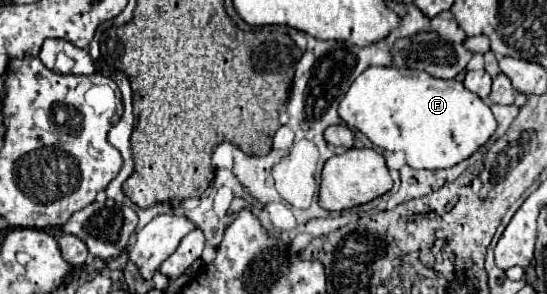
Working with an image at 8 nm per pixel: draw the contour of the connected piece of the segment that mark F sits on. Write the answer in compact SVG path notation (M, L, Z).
M370 66L366 68L350 86L346 96L338 106L338 116L348 128L360 130L368 136L368 140L390 152L404 152L408 166L416 170L442 170L452 168L464 160L468 160L480 146L484 146L492 134L496 132L496 118L490 106L464 88L458 80L438 80L426 72L398 66Z

